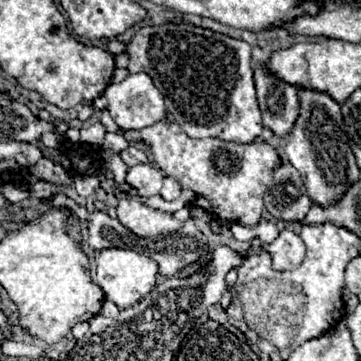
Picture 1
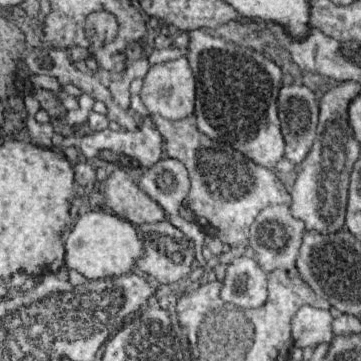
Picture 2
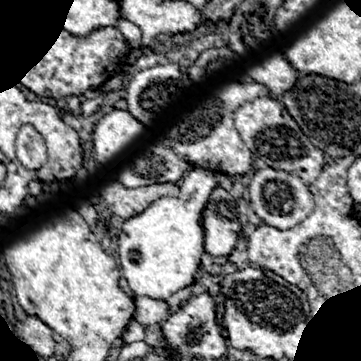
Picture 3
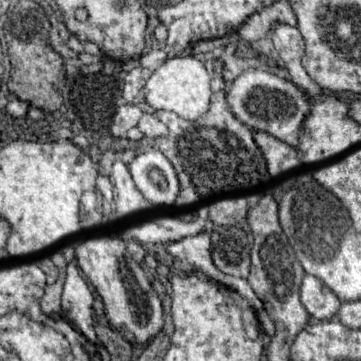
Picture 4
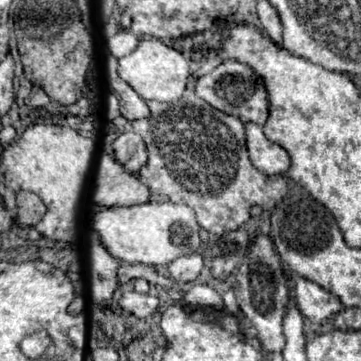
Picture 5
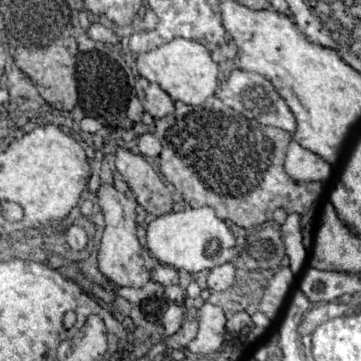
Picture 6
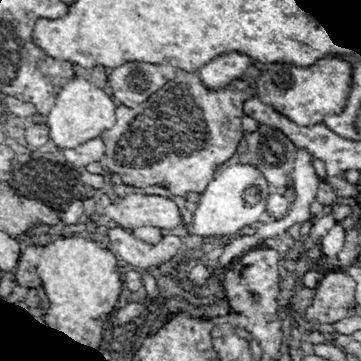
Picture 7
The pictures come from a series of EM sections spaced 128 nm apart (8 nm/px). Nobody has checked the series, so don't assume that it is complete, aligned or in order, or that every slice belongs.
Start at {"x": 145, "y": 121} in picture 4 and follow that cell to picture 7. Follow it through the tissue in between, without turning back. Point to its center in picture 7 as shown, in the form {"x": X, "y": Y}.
{"x": 83, "y": 155}

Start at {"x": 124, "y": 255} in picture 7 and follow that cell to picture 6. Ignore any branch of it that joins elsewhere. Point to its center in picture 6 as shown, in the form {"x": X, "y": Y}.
{"x": 122, "y": 259}

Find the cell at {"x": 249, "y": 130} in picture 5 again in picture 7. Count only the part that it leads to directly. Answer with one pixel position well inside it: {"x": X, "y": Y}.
{"x": 225, "y": 68}

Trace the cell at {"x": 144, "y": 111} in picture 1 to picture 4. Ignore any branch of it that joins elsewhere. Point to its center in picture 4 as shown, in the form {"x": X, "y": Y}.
{"x": 181, "y": 85}

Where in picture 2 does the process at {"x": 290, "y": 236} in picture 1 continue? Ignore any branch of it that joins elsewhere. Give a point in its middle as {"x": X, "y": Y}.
{"x": 245, "y": 285}

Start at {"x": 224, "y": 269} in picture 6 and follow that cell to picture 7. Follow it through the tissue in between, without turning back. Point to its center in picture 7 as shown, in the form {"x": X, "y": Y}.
{"x": 277, "y": 206}

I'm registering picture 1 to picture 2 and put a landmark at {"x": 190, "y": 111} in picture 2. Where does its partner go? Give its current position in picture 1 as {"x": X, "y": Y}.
{"x": 165, "y": 112}

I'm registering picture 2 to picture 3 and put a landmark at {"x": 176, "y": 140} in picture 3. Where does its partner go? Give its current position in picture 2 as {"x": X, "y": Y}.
{"x": 200, "y": 183}

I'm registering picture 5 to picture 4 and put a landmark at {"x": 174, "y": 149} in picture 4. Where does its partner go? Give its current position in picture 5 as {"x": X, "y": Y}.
{"x": 157, "y": 137}

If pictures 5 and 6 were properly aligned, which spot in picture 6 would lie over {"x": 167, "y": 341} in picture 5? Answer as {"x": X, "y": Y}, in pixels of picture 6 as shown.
{"x": 198, "y": 348}

